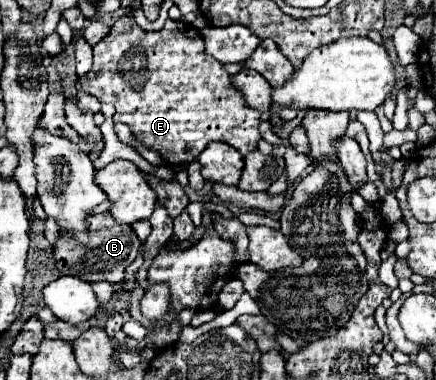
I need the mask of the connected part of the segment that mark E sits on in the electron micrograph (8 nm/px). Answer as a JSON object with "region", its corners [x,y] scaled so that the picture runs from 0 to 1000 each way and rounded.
{"region":[[[280,42],[257,68],[252,89],[216,121],[216,174],[197,200],[183,200],[183,221],[229,268],[261,274],[261,316],[294,326],[321,374],[367,400],[372,421],[394,437],[450,421],[454,405],[491,368],[518,374],[564,411],[587,395],[601,363],[592,347],[596,295],[560,268],[555,247],[537,232],[528,195],[514,184],[514,168],[472,142],[463,95],[440,68],[404,84],[385,84],[376,74],[362,84],[335,84],[312,68],[298,42]]]}

